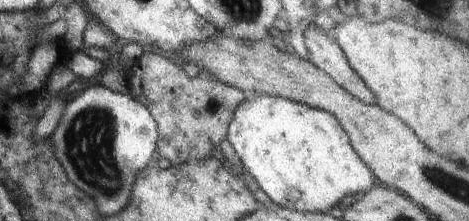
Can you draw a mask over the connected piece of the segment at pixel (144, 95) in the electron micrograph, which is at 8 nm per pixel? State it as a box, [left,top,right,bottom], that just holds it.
[127,49,247,166]

